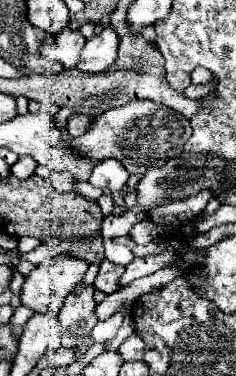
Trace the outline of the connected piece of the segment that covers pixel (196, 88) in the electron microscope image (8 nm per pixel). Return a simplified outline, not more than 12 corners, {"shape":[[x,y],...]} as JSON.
{"shape":[[215,81],[189,85],[183,93],[189,99],[201,99],[215,89]]}

